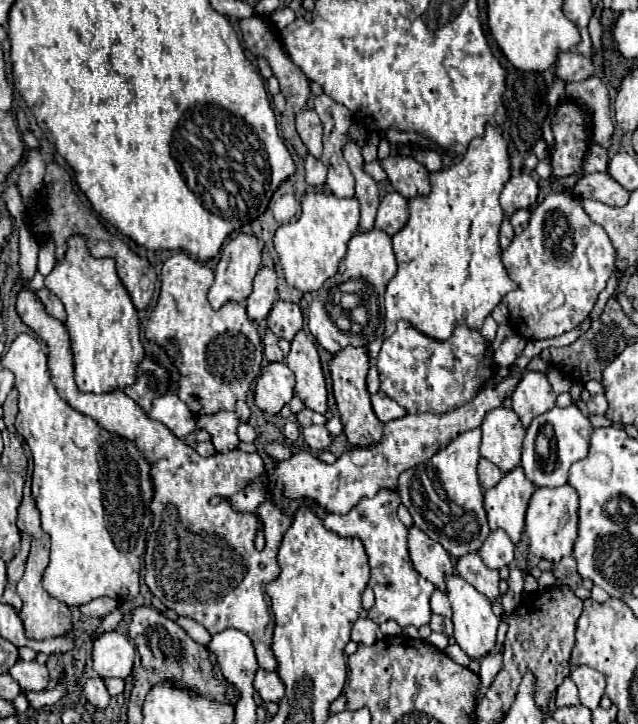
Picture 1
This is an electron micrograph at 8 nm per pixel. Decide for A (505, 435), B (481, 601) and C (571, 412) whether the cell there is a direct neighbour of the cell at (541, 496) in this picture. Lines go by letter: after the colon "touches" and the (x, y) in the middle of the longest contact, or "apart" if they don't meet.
A: apart
B: apart
C: touches (552, 486)

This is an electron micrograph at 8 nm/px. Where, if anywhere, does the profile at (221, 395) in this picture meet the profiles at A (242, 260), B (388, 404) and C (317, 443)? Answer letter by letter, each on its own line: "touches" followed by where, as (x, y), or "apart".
A: touches (222, 305)
B: apart
C: apart

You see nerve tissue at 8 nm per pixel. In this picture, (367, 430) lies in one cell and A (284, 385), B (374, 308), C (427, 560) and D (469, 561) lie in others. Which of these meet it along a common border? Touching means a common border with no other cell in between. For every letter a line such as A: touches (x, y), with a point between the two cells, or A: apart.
A: apart
B: touches (350, 345)
C: apart
D: apart

